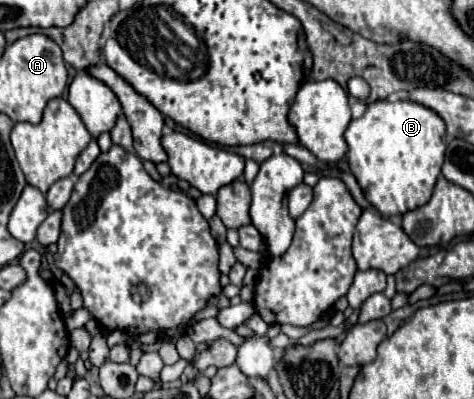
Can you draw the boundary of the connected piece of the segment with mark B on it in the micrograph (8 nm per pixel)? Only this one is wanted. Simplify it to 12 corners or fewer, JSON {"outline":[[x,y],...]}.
{"outline":[[373,102],[345,130],[349,170],[383,218],[431,200],[445,124]]}

